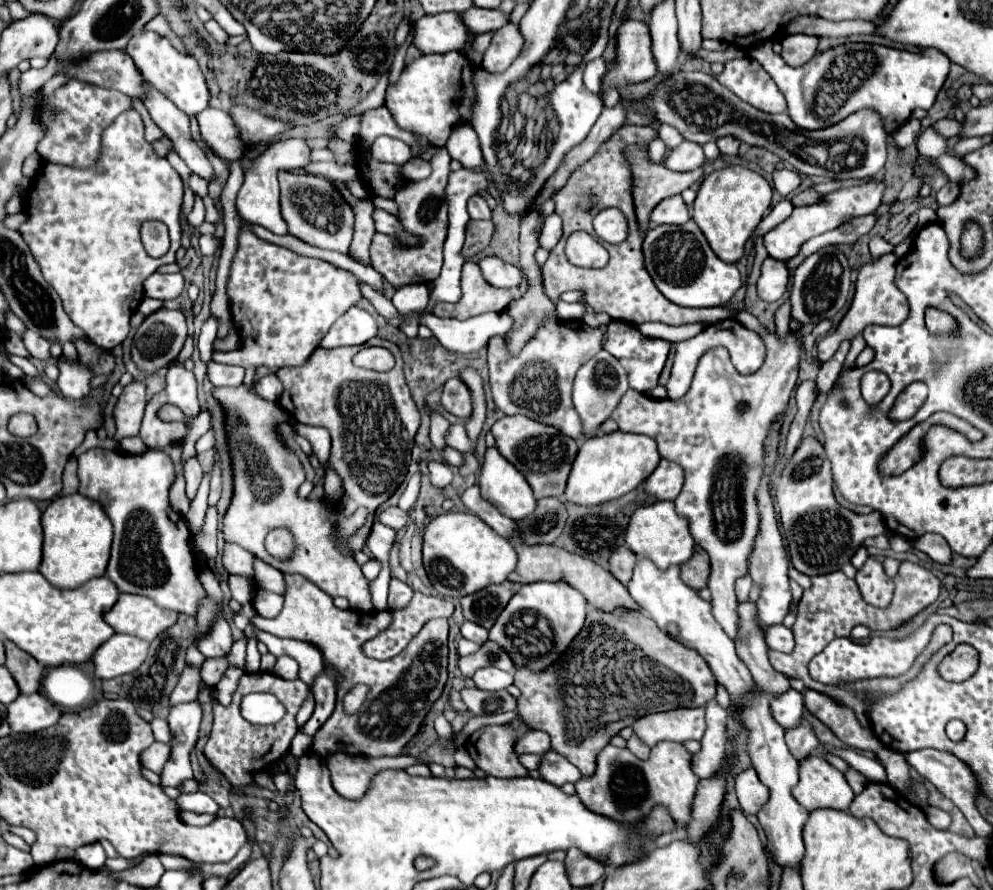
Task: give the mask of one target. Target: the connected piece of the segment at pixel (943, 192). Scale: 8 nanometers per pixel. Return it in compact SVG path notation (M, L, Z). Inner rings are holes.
M948 182L944 188L940 188L940 192L936 194L936 202L940 202L940 206L944 204L950 204L956 200L956 196L960 194L960 186L958 184L952 184Z

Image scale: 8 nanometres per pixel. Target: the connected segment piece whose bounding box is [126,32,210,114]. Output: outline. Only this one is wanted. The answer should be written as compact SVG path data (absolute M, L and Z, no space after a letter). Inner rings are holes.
M142 32L128 42L126 52L134 60L134 64L138 64L138 70L142 70L142 76L146 76L146 80L152 82L162 94L170 96L170 100L182 112L198 114L204 108L208 108L210 92L206 88L206 80L198 62L188 54L180 54L176 48L172 48L172 44L166 38L162 38L156 32Z

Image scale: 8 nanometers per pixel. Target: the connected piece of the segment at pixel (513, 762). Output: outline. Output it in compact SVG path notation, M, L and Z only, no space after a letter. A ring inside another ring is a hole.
M522 716L500 724L500 726L484 726L476 730L466 742L466 750L480 770L488 776L496 778L520 778L528 776L528 770L518 762L518 754L514 752L516 742L522 734L530 730L528 724L522 724Z

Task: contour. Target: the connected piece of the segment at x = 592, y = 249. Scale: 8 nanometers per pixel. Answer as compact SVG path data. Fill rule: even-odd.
M573 232L567 239L565 254L571 264L584 268L604 268L608 262L606 248L586 232Z

